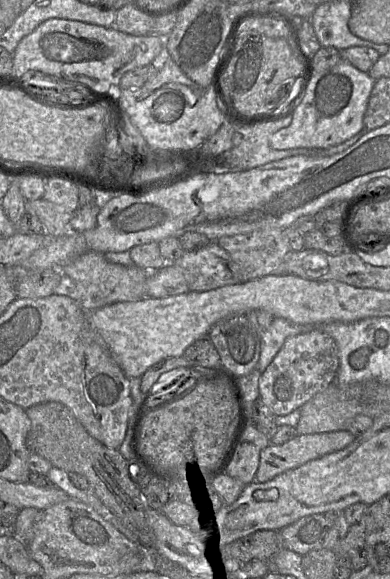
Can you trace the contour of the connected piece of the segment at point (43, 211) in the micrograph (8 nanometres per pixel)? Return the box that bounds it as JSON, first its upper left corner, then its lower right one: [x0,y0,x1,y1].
[25,199,75,237]

